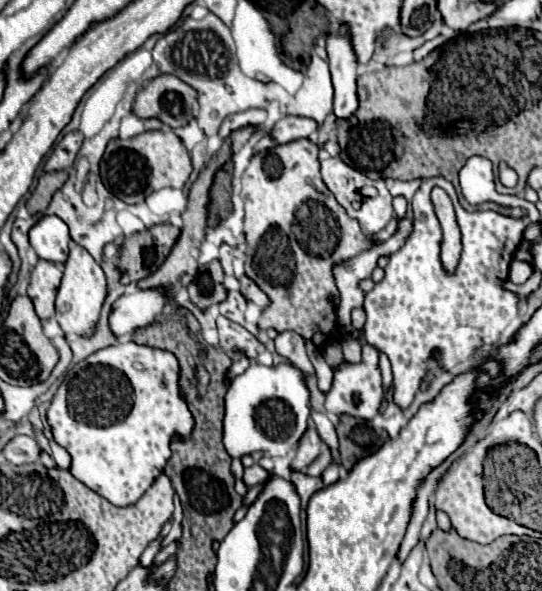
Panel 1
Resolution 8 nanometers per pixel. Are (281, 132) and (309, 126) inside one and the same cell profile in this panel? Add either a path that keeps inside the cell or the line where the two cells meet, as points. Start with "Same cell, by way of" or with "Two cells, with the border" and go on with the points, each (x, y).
Same cell, by way of (295, 131)

